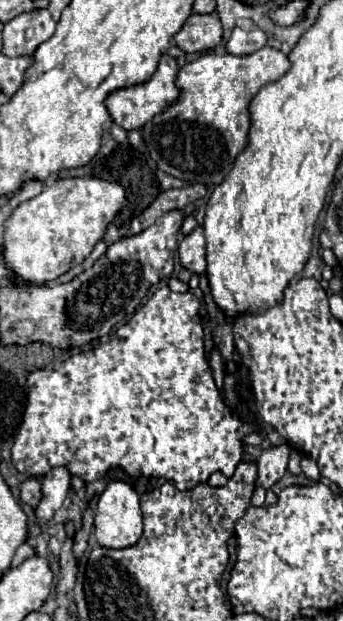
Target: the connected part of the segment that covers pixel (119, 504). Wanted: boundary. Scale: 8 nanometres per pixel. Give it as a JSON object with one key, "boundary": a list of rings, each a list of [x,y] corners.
{"boundary":[[[110,482],[102,496],[98,498],[96,506],[96,518],[94,518],[94,534],[100,546],[104,548],[128,548],[136,544],[142,536],[142,510],[140,510],[140,498],[136,490],[126,482]]]}

